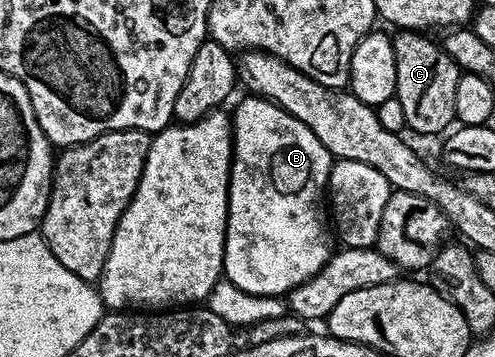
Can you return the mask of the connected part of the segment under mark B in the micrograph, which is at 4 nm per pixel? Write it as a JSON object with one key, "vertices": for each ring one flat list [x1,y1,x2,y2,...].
{"vertices":[[246,95,243,98,243,101,235,107,234,113,232,112,234,159,230,163,230,206,226,212,226,250,222,268,225,280,236,283,240,291,248,291,252,295,264,295,265,297,282,297,289,294,290,290,296,288,300,283,307,281,312,275,319,273,325,267,326,260,329,259,332,252,330,237,326,234,325,223,322,222,322,209,318,206,318,200,321,197,323,200,324,190,330,184,332,158,324,147,324,143,320,143,320,139,316,139,316,135,312,135,312,131,308,131,308,127,300,123,300,119,288,115,288,111,281,109,275,101,253,95]]}

